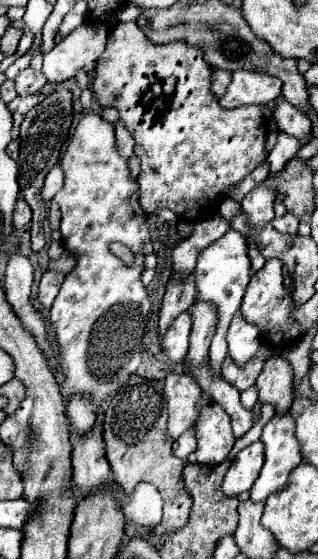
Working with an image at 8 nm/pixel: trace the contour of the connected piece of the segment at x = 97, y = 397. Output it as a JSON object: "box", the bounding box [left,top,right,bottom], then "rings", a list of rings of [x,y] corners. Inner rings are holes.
{"box":[50,112,150,436],"rings":[[[98,112],[82,114],[72,140],[66,148],[64,158],[60,160],[60,168],[64,170],[64,186],[54,196],[62,210],[60,234],[62,246],[66,252],[76,256],[76,268],[64,276],[60,292],[50,310],[50,324],[56,332],[58,354],[56,354],[56,376],[58,386],[68,402],[66,416],[72,434],[84,436],[90,432],[94,422],[100,418],[102,404],[106,398],[120,388],[120,384],[136,372],[142,360],[142,338],[146,332],[146,322],[150,314],[150,298],[140,280],[144,270],[144,252],[142,246],[150,242],[150,230],[146,222],[146,212],[140,206],[140,188],[138,178],[130,176],[128,160],[116,148],[116,136],[112,122],[104,120]],[[122,242],[126,244],[134,256],[134,268],[126,268],[112,252],[110,244]]]}

